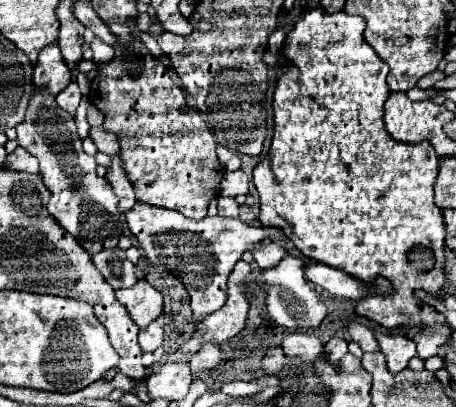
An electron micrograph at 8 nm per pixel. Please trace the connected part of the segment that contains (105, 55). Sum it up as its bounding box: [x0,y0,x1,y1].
[90,38,114,64]

